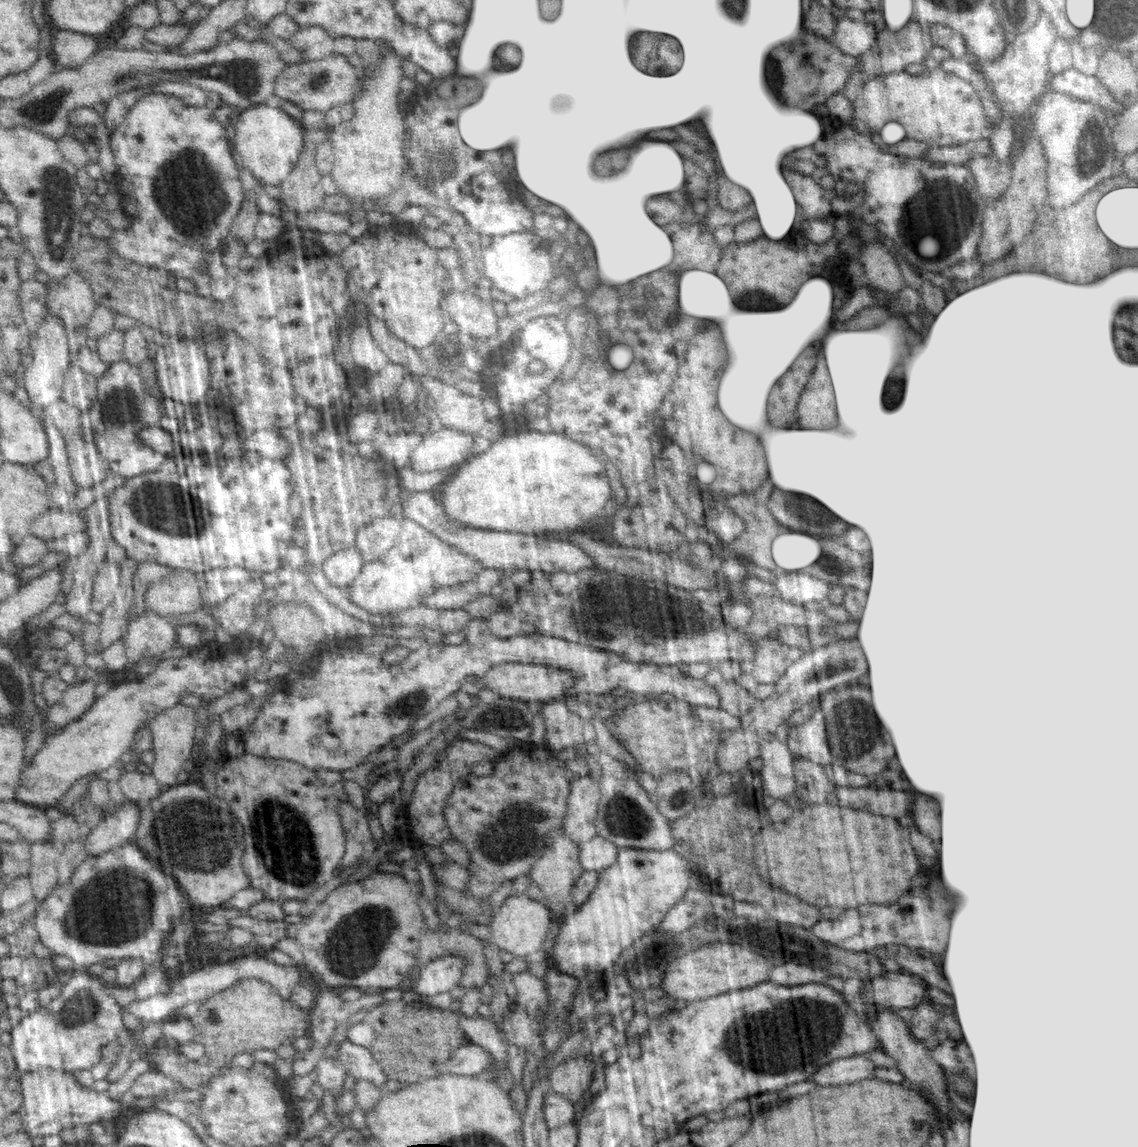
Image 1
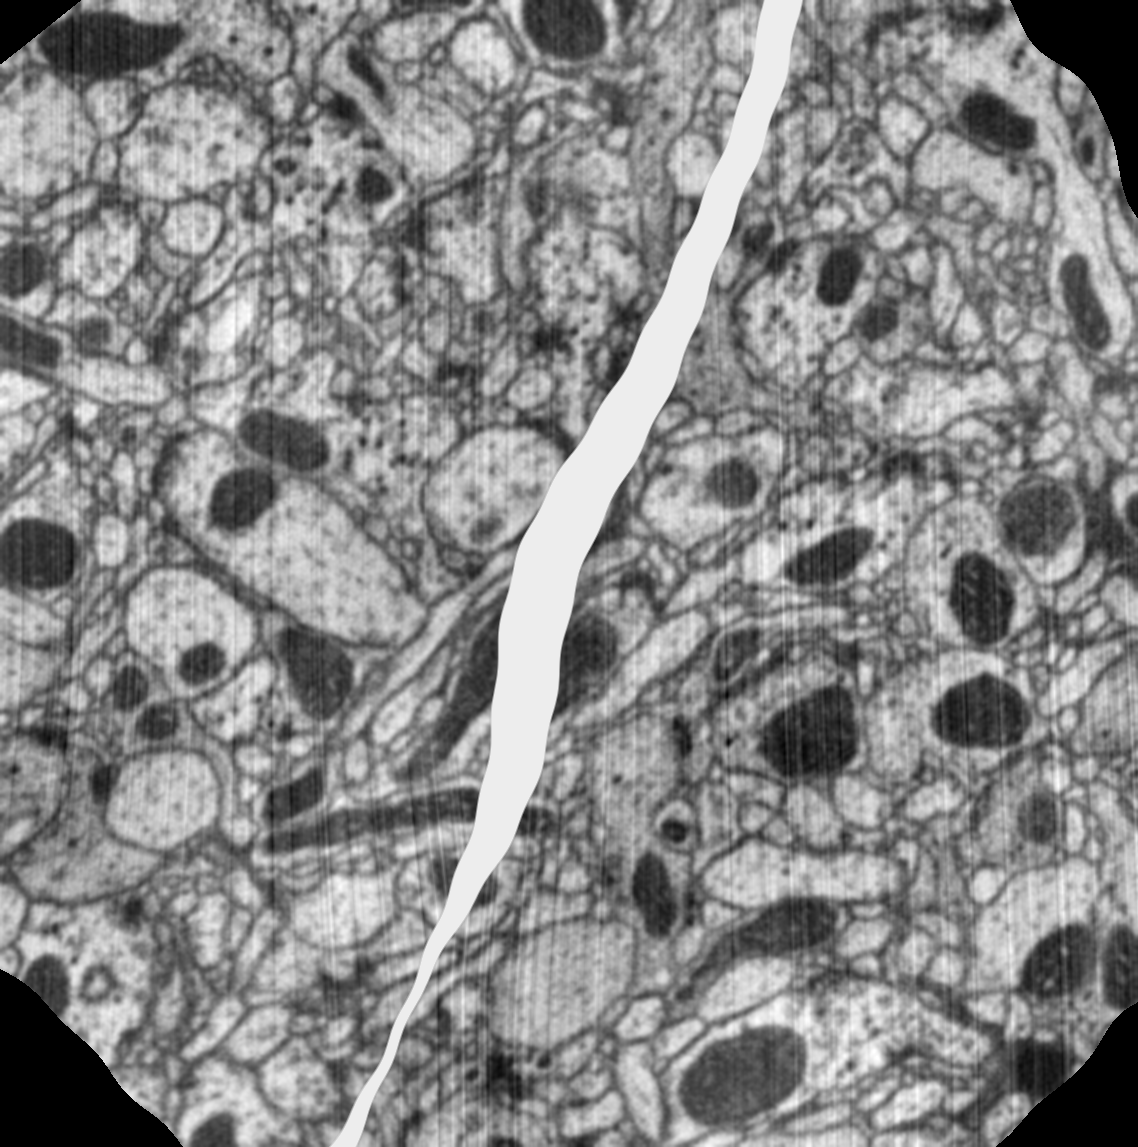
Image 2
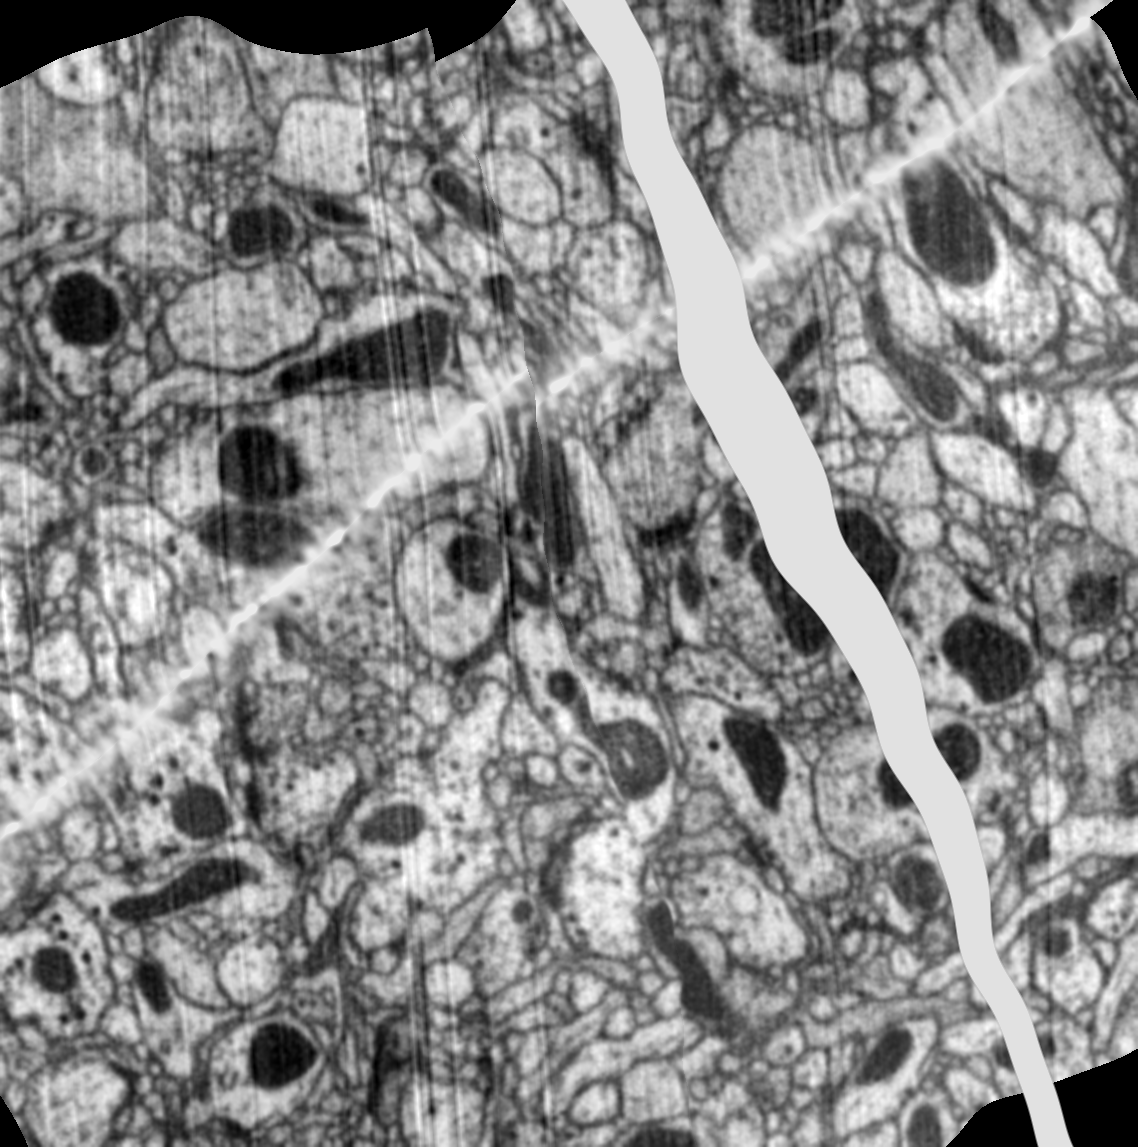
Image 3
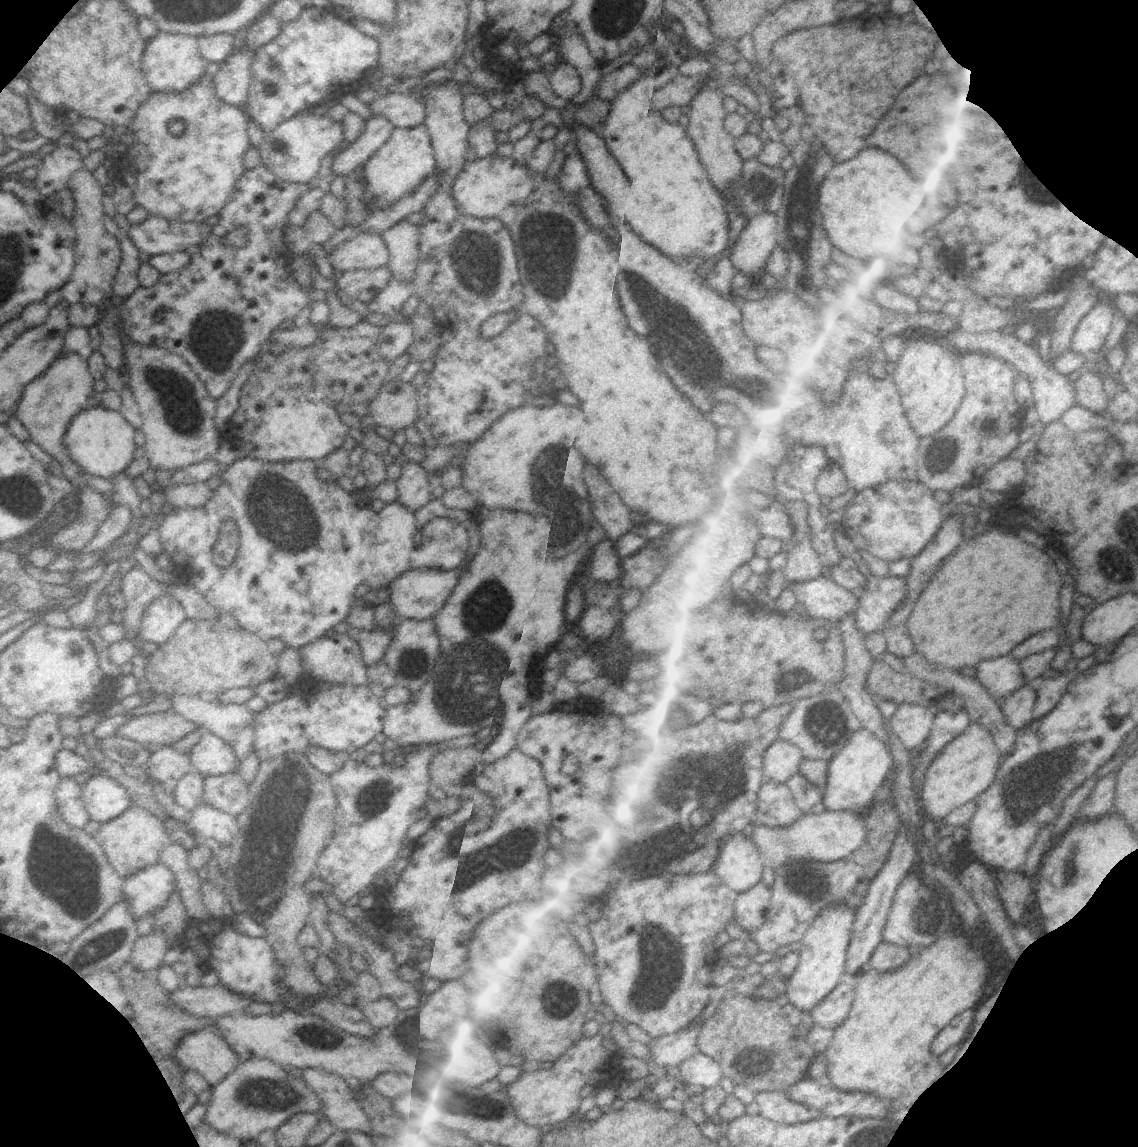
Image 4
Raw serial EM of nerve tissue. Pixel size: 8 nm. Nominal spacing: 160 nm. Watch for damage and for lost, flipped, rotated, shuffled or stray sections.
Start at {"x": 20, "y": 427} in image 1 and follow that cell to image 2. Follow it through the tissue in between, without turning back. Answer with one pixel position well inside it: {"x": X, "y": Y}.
{"x": 902, "y": 127}

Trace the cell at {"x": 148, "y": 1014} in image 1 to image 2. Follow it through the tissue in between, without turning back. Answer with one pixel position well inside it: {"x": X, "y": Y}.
{"x": 1066, "y": 689}

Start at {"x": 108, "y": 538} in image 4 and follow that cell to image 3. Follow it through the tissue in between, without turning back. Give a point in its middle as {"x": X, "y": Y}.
{"x": 348, "y": 1062}

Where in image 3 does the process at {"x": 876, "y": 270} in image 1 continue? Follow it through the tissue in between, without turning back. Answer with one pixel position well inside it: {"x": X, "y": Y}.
{"x": 126, "y": 377}

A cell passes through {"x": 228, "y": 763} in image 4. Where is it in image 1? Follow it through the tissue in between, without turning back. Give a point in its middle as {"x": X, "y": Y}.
{"x": 123, "y": 405}

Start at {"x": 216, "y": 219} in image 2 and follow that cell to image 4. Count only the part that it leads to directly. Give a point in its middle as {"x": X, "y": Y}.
{"x": 293, "y": 151}

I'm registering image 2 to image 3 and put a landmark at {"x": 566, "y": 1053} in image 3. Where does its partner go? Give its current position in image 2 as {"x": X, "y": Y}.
{"x": 844, "y": 163}

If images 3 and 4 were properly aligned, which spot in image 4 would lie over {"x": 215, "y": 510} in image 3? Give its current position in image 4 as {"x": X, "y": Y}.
{"x": 488, "y": 224}

